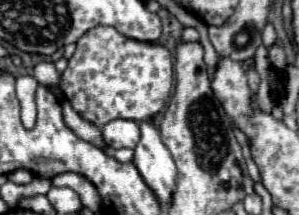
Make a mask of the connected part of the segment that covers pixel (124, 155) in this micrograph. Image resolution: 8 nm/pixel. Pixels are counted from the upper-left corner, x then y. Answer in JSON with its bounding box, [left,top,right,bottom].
[103,147,133,163]

